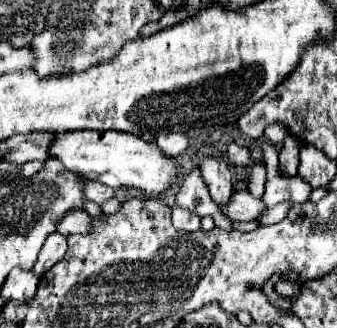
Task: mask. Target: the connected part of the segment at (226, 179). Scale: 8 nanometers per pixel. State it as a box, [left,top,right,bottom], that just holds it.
[200,159,232,209]

